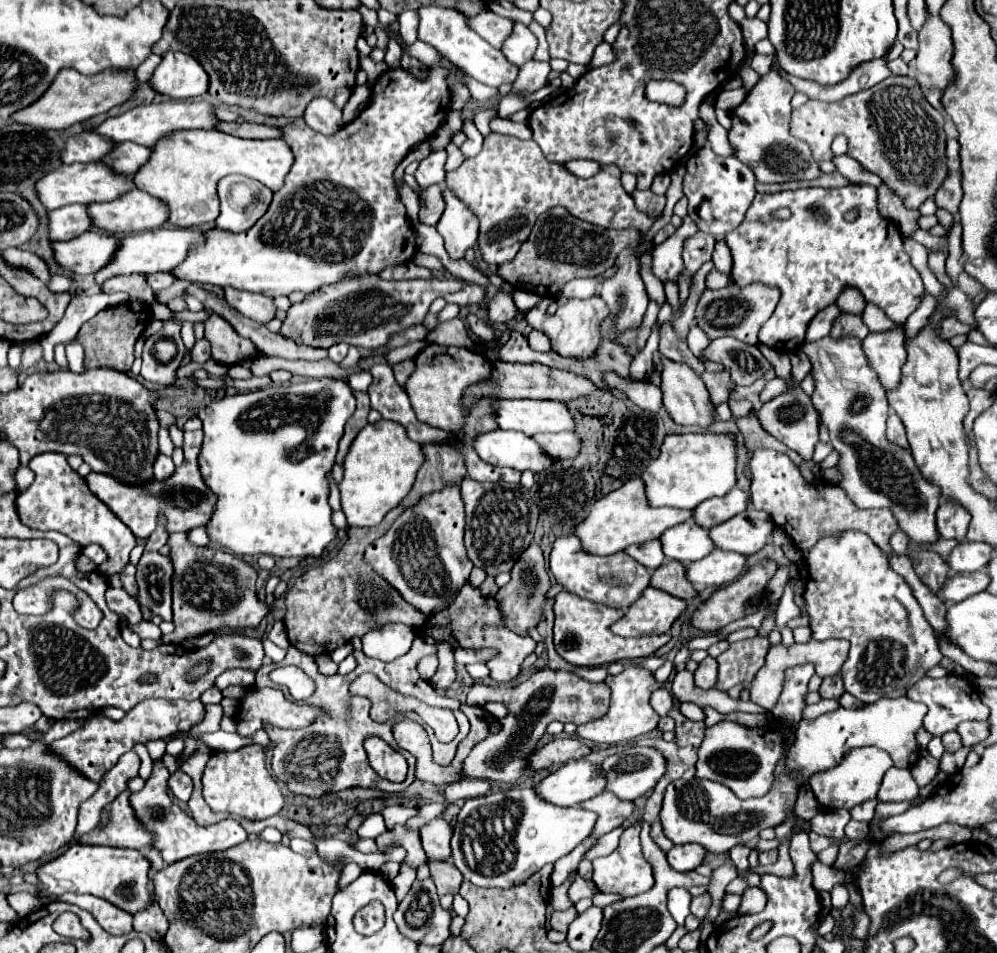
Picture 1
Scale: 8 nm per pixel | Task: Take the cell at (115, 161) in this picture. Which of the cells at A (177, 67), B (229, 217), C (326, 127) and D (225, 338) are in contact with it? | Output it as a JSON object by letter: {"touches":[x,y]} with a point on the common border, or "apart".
{"A":"apart","B":"apart","C":"apart","D":"apart"}

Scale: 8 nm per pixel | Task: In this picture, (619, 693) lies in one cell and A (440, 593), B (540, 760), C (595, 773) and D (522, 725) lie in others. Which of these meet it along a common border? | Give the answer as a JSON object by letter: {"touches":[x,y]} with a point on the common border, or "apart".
{"A":"apart","B":{"touches":[581,739]},"C":"apart","D":{"touches":[607,708]}}

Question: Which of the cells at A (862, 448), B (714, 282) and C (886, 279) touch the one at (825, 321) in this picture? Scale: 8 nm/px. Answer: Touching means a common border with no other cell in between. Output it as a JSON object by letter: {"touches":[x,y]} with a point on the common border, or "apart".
{"A":{"touches":[818,339]},"B":"apart","C":{"touches":[814,317]}}

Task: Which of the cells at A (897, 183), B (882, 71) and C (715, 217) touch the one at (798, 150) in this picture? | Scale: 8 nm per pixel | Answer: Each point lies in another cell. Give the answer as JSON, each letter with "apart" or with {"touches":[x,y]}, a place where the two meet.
{"A":{"touches":[800,138]},"B":{"touches":[784,78]},"C":{"touches":[746,166]}}

